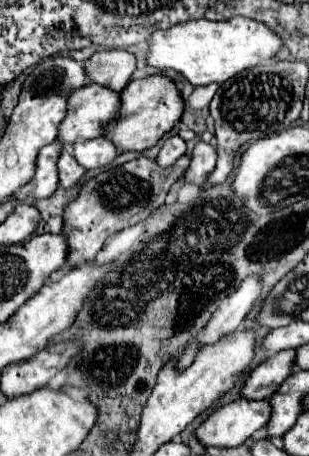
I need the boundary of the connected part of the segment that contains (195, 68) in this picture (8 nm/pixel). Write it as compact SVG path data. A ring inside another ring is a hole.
M233 16L231 20L221 22L189 20L175 24L169 30L153 32L149 40L147 64L159 70L173 68L181 72L191 84L207 86L211 82L223 84L231 76L257 66L261 60L275 58L279 48L283 48L283 38L277 32L271 32L267 24L245 16Z

